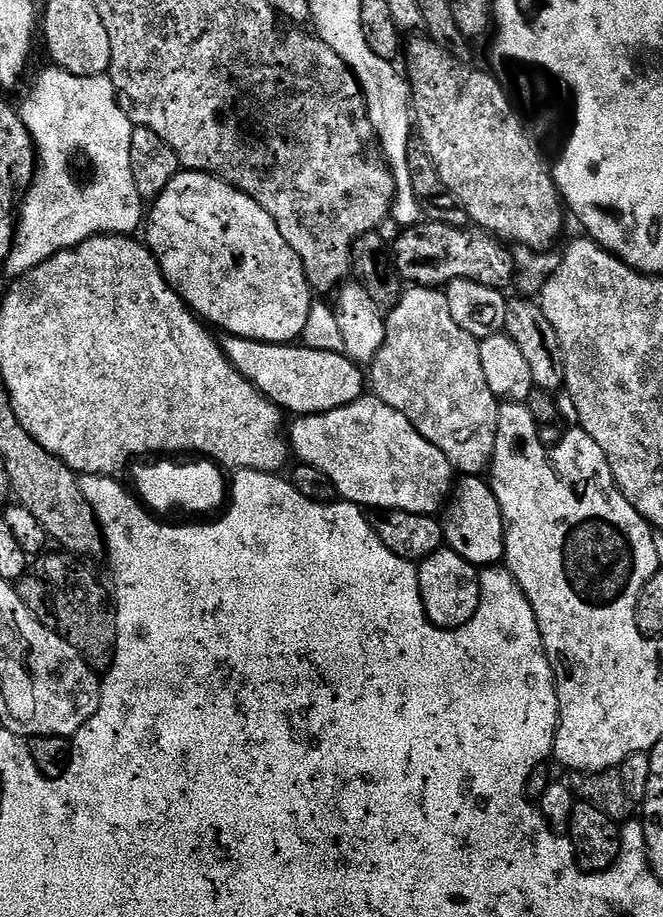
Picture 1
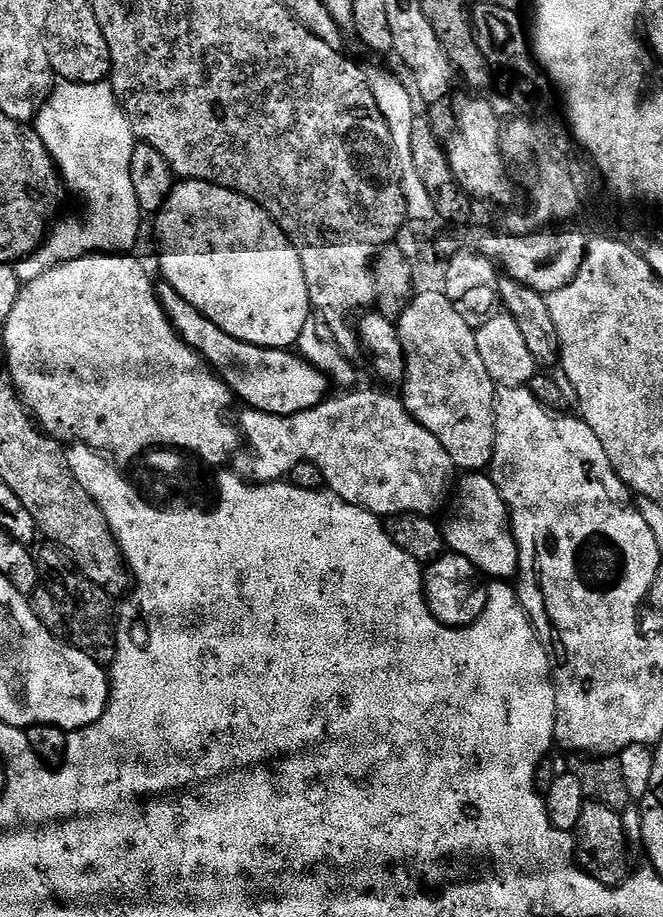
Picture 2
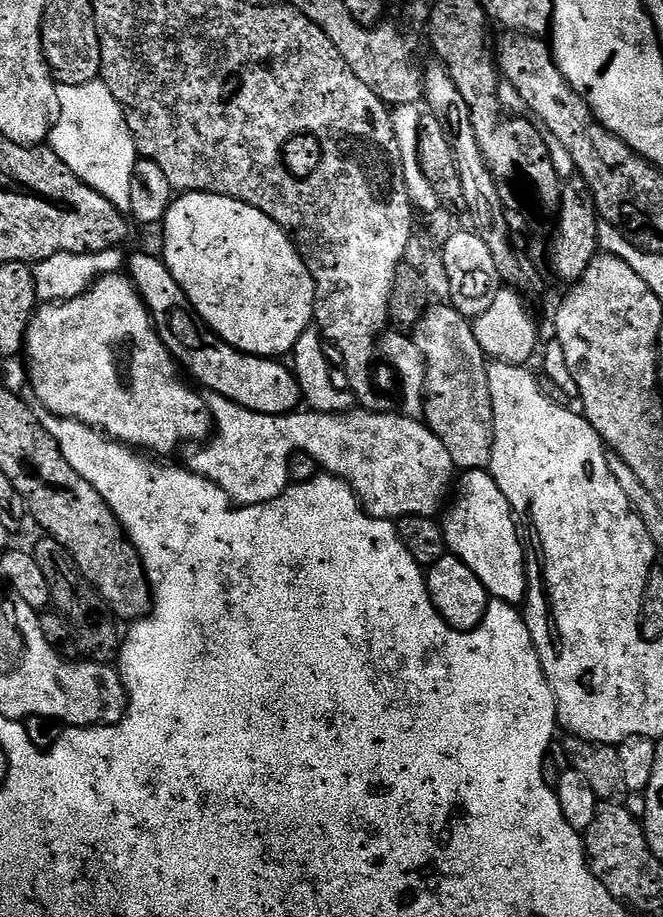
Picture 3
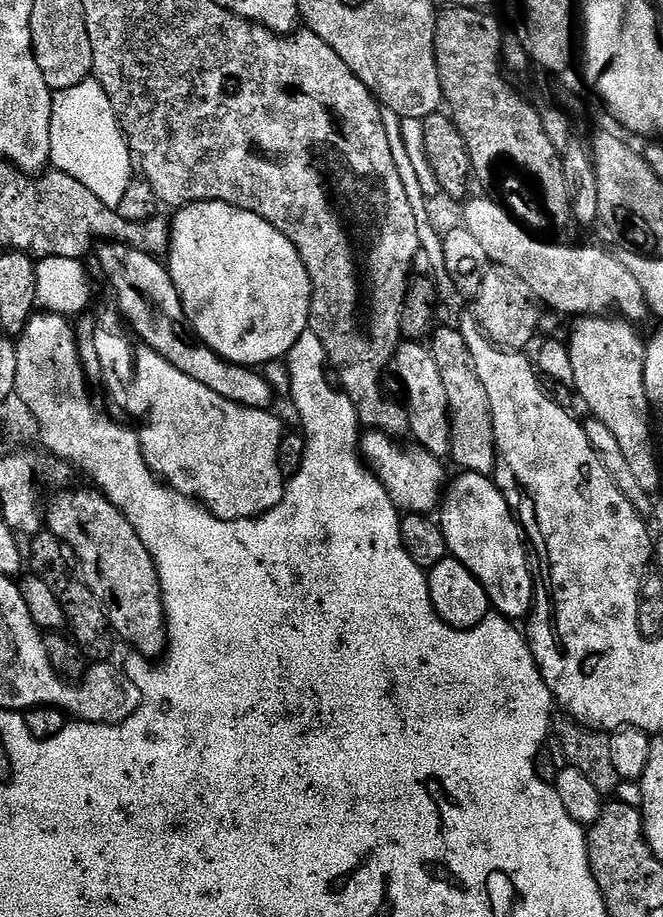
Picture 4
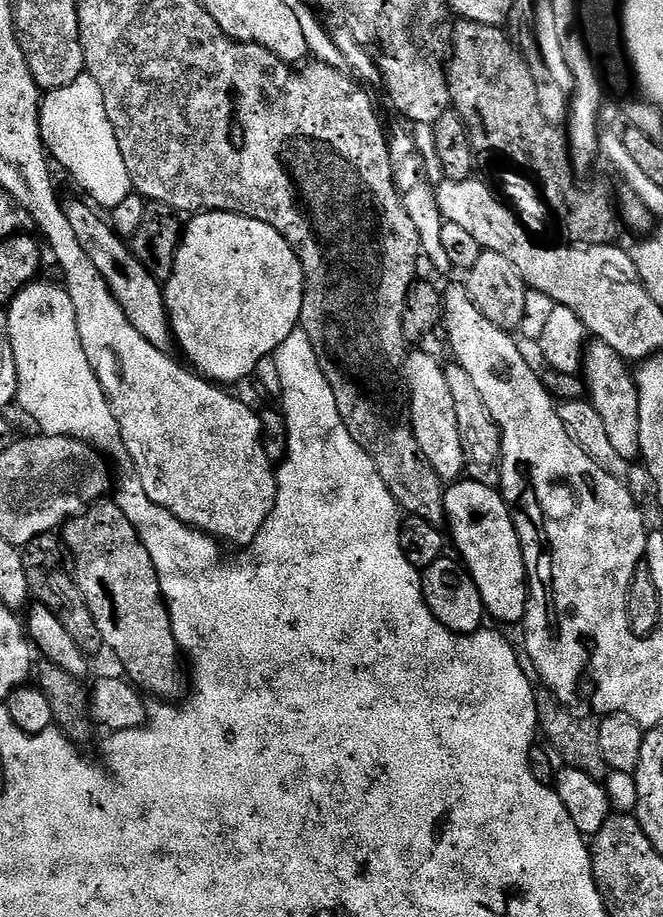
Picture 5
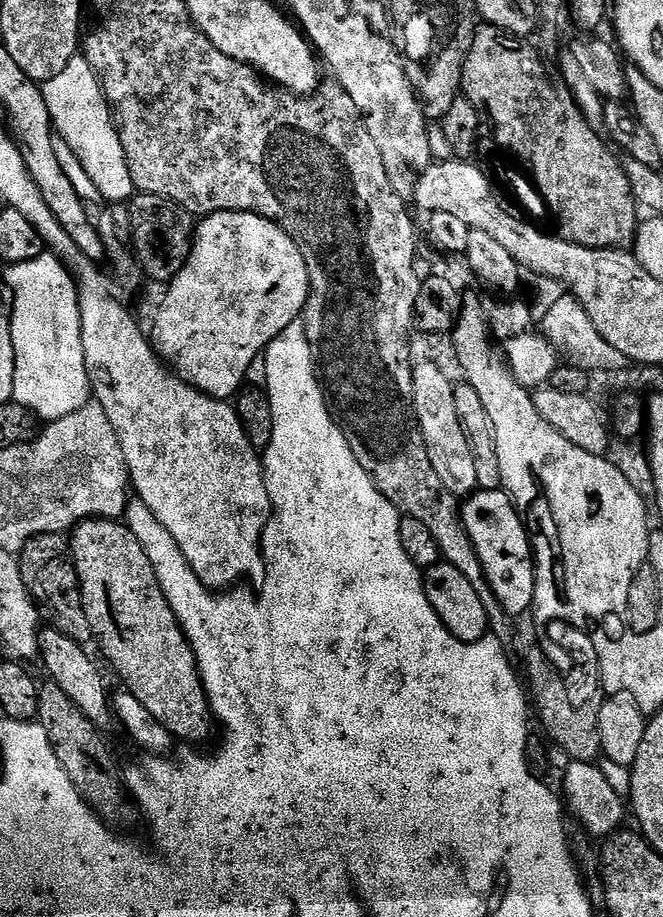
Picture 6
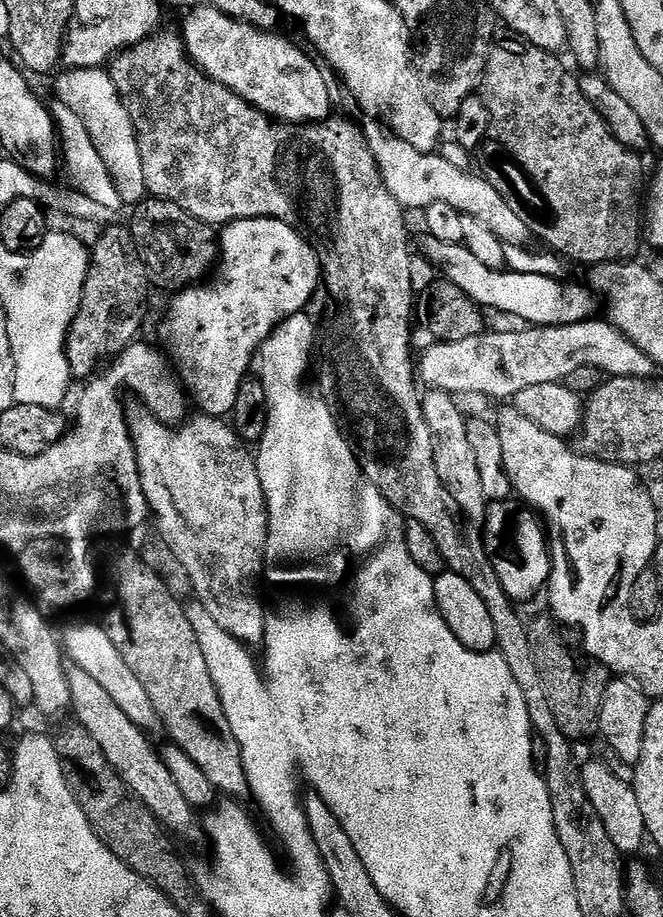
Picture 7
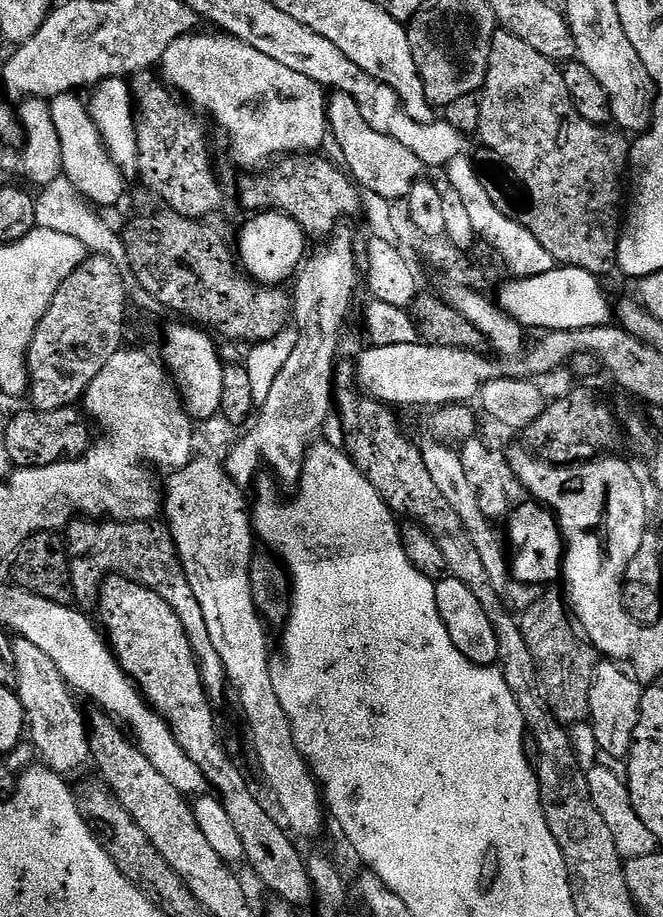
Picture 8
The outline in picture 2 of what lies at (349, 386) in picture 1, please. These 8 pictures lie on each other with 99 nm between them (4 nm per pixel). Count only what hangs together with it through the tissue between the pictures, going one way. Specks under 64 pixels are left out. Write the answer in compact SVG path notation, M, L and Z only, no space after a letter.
M161 283L158 288L160 304L164 313L174 326L174 330L185 340L200 357L211 366L212 371L223 380L224 385L232 391L237 401L245 400L253 412L265 412L275 416L289 416L310 410L322 401L329 399L330 381L324 373L303 356L292 350L282 348L263 348L250 342L242 342L226 330L214 326L174 286Z

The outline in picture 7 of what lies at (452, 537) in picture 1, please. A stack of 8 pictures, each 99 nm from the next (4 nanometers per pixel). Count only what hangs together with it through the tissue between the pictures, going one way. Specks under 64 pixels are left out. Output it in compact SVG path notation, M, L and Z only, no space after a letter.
M507 498L487 505L489 508L484 516L483 555L497 575L502 590L511 601L519 602L530 599L539 588L541 591L545 587L550 571L550 552L546 547L546 532L541 521L519 503L516 505L511 502Z

